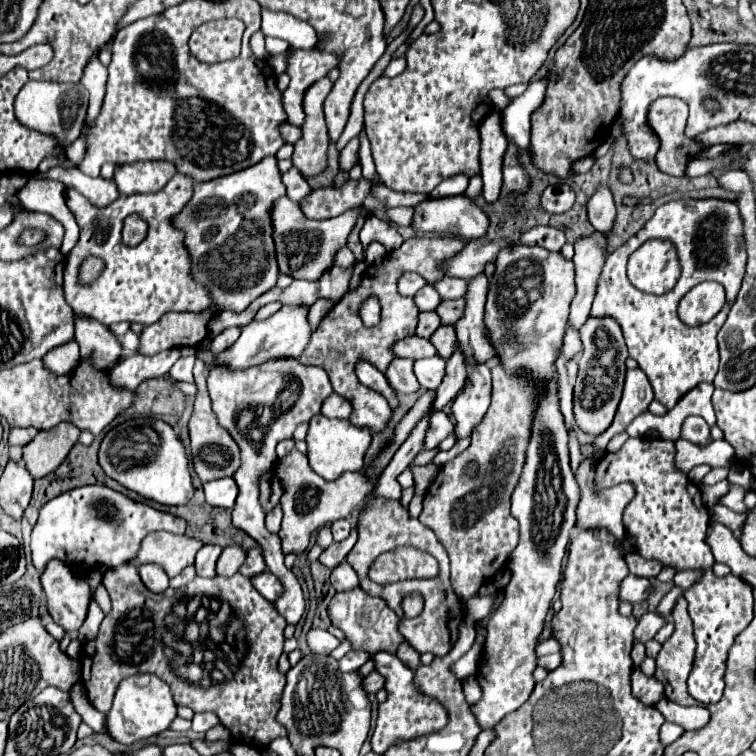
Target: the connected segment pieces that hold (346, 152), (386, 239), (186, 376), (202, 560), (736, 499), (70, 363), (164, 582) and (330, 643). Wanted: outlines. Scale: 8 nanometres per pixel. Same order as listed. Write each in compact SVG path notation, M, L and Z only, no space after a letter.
M352 138L350 144L340 152L340 158L338 158L338 164L340 164L340 170L348 172L358 160L358 138Z
M368 218L364 228L360 230L360 242L362 242L364 248L372 240L380 242L386 248L386 252L394 252L404 242L402 236L394 230L394 226L388 224L386 220L380 220L380 218Z
M196 354L192 356L184 356L180 358L168 372L168 376L172 376L174 380L184 380L184 382L192 382L192 366L194 366L194 360L196 360Z
M202 546L196 554L196 562L194 562L194 568L196 568L196 576L202 576L202 578L212 578L216 576L214 572L214 566L216 566L216 560L220 556L222 548L220 546Z
M732 484L732 488L730 488L730 492L728 492L728 496L724 496L724 500L720 500L720 502L724 502L730 510L734 510L734 512L746 512L746 506L744 506L744 494L746 494L746 490L744 488L736 488L734 484Z
M72 340L72 344L64 344L64 348L58 348L58 350L54 348L52 352L48 352L42 358L42 362L44 362L44 366L50 372L54 372L58 376L72 372L78 366L78 362L80 362L80 354L78 354L76 340Z
M144 564L144 566L140 566L138 572L140 572L140 578L142 578L142 582L144 582L144 586L148 590L164 592L168 588L168 576L166 576L166 572L160 566Z
M312 628L306 636L308 640L308 648L312 654L330 654L340 642L326 630L318 630L318 628Z

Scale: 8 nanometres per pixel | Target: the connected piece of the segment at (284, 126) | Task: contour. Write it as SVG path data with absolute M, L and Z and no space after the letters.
M282 122L282 124L280 124L280 134L282 134L282 138L284 138L286 142L294 144L294 142L300 138L300 128L298 128L298 126L292 126L290 122Z

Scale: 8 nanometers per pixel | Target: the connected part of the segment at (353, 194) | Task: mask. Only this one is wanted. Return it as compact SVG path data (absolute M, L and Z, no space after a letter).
M366 178L346 180L342 186L322 186L312 190L304 200L300 200L300 208L310 220L328 220L364 204L368 194L370 182Z

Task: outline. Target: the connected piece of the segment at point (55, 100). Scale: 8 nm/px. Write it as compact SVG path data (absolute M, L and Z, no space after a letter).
M28 82L22 92L16 96L14 110L16 118L40 132L54 134L64 148L80 136L82 122L86 118L88 92L82 84L56 84L56 82Z

